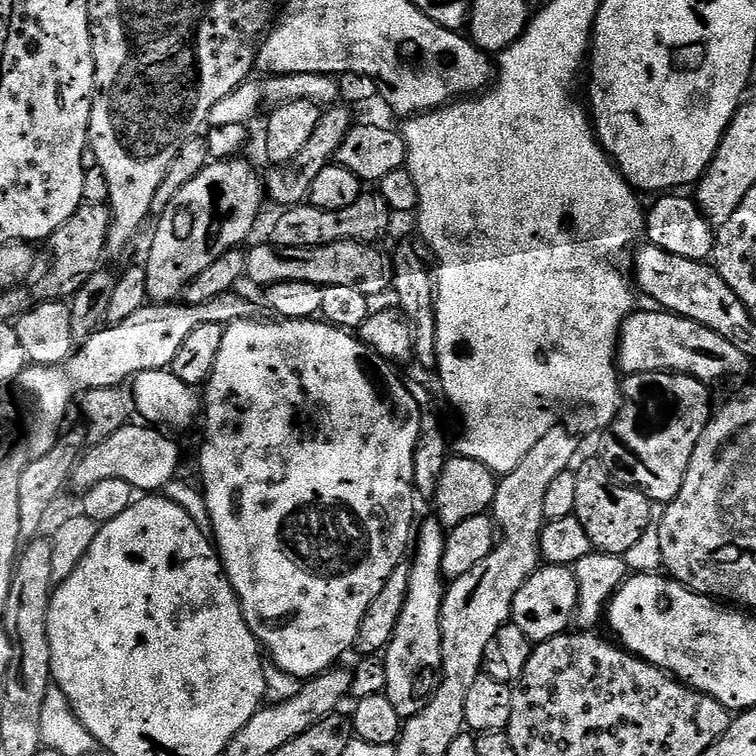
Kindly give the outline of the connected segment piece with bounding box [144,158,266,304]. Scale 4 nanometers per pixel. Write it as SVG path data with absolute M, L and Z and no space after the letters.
M244 158L218 160L205 163L204 168L194 179L186 182L178 194L169 202L167 210L155 221L156 233L152 236L152 245L148 248L148 264L144 268L148 300L157 304L167 304L175 301L176 296L185 291L194 280L209 268L215 268L221 263L220 259L231 248L236 248L252 232L256 219L260 216L260 203L265 203L266 188L262 176L255 172Z

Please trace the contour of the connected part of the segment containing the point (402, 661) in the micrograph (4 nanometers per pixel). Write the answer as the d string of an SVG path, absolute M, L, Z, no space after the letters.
M429 518L424 525L422 524L414 536L412 569L407 569L406 572L408 592L398 618L398 626L394 626L394 634L383 653L386 666L384 692L390 698L390 702L394 702L394 710L398 710L401 718L418 714L418 710L422 710L428 704L429 698L436 690L442 658L440 607L446 591L446 577L441 568L446 529L435 518Z

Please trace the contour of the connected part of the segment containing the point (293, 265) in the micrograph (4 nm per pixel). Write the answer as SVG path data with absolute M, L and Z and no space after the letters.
M343 240L327 244L321 248L282 248L275 243L260 244L248 252L244 268L256 284L267 286L293 280L294 282L314 282L319 288L326 286L354 286L370 298L376 292L379 282L384 289L390 284L390 264L379 252L379 247L359 244L357 240Z

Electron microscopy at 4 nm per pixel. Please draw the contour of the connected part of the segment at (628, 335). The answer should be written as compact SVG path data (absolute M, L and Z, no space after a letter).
M652 310L656 312L633 311L620 326L618 337L618 368L621 373L631 374L634 372L684 372L705 382L712 380L724 380L727 376L740 376L750 367L750 361L734 342L726 342L714 330L702 326L698 322L690 322L686 318L674 315L673 312Z

